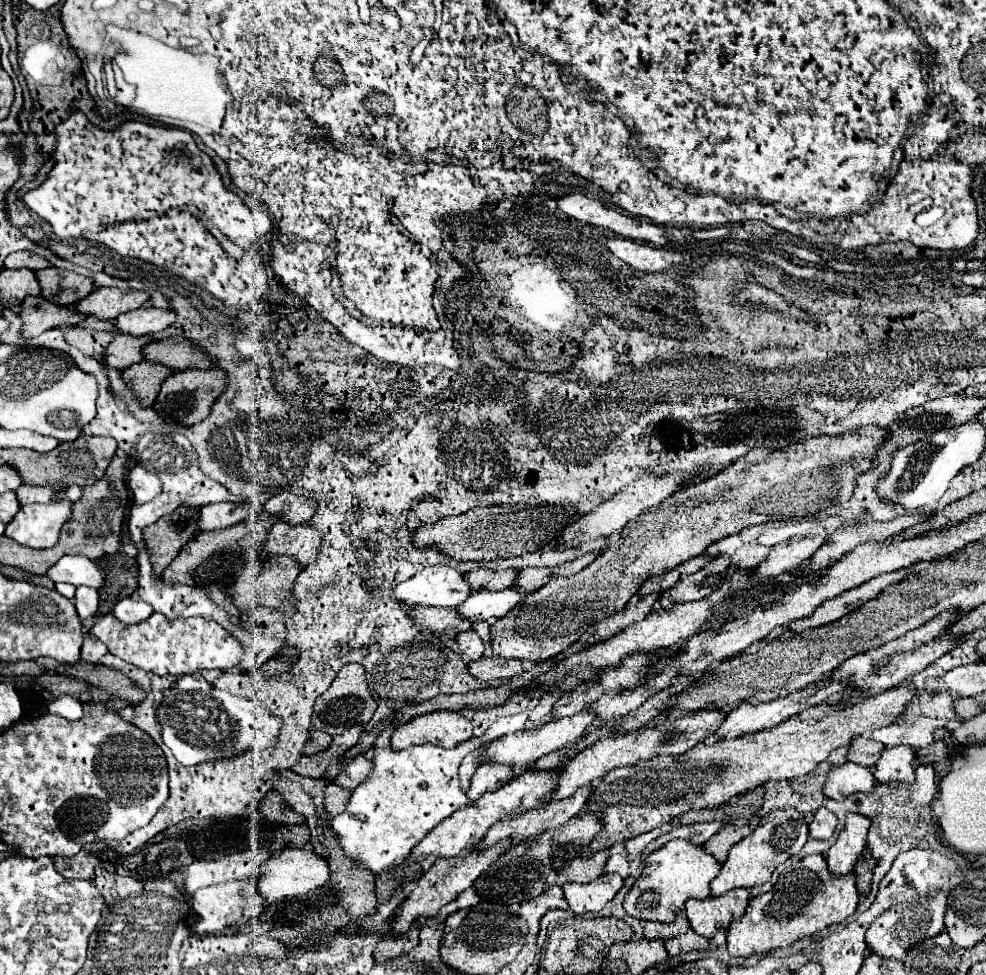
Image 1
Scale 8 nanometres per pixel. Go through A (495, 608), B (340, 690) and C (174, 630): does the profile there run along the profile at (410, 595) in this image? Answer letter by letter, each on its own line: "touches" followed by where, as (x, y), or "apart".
A: touches (464, 600)
B: apart
C: apart

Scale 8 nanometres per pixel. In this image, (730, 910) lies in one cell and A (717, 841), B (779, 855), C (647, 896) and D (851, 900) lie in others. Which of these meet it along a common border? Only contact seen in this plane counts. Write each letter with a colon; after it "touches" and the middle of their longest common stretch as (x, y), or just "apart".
A: apart
B: touches (729, 891)
C: touches (695, 898)
D: touches (741, 917)

